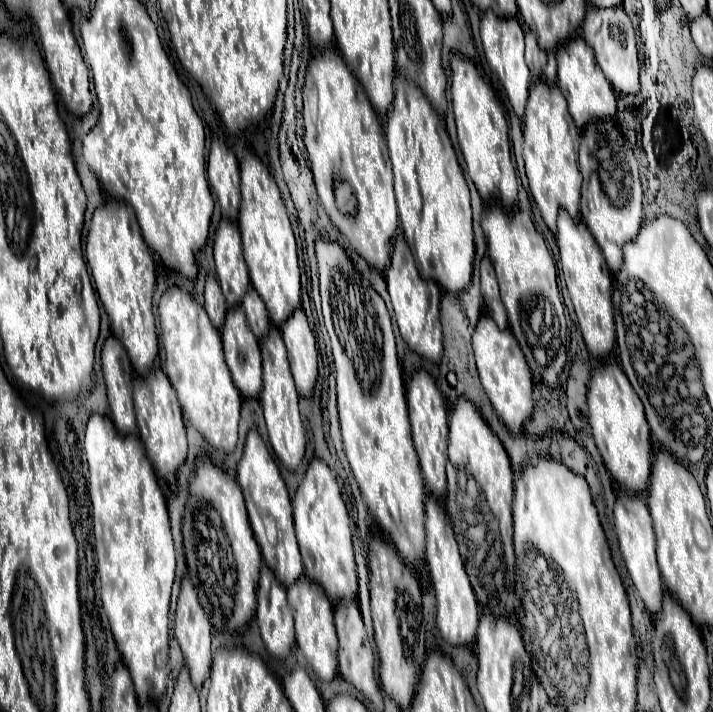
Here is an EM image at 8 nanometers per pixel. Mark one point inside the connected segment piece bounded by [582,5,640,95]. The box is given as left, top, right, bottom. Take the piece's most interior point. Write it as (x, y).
(618, 59)

